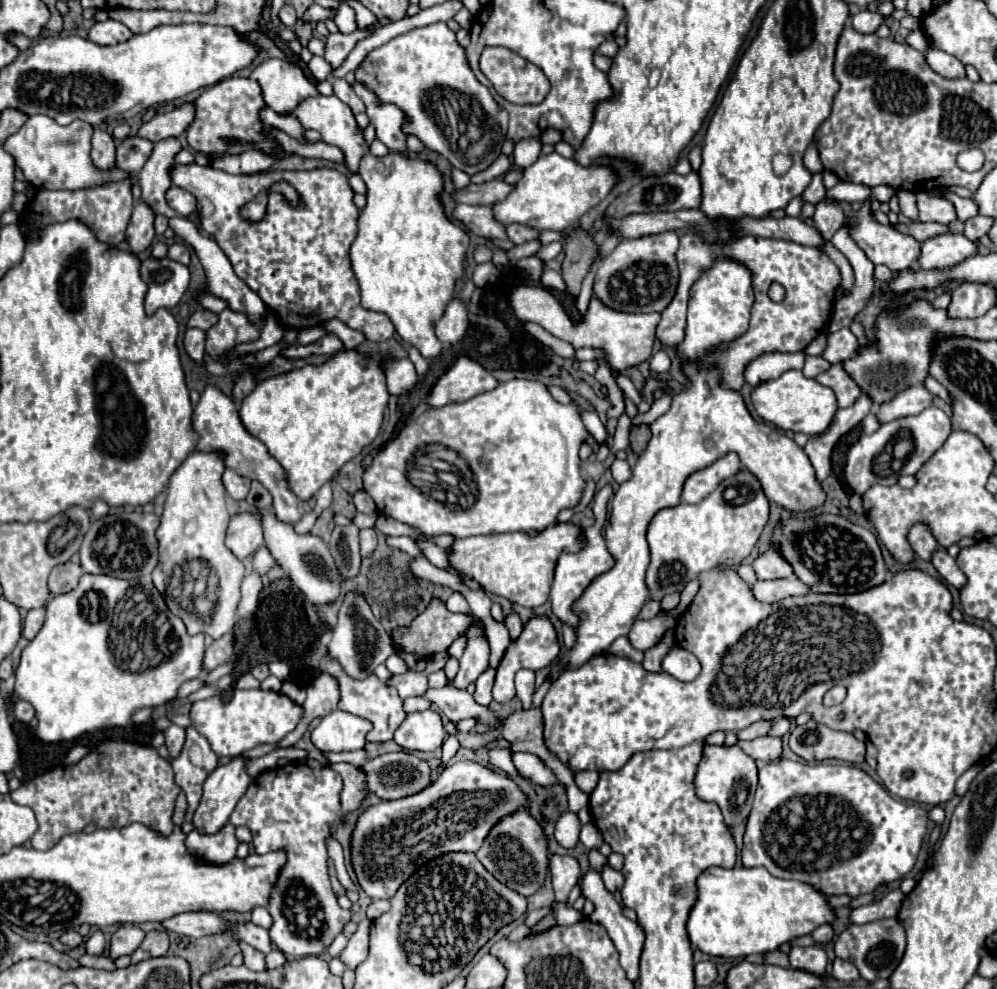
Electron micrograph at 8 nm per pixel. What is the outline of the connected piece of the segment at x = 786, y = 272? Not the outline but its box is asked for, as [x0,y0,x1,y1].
[656,232,842,390]

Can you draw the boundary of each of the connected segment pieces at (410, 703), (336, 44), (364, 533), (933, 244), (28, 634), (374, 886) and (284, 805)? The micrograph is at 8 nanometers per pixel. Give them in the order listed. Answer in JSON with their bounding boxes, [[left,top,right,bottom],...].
[[404,698,430,712],[324,30,368,68],[360,530,376,558],[918,232,976,270],[22,608,46,640],[350,762,524,898],[230,758,350,956]]

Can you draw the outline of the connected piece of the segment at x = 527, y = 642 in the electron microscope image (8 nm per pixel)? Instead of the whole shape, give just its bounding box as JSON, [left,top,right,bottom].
[492,616,560,704]

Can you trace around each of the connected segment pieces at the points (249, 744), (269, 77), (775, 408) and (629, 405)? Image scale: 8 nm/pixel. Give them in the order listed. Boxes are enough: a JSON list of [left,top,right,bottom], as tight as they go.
[[190,690,302,756],[250,60,318,114],[752,370,838,436],[618,376,642,418]]

